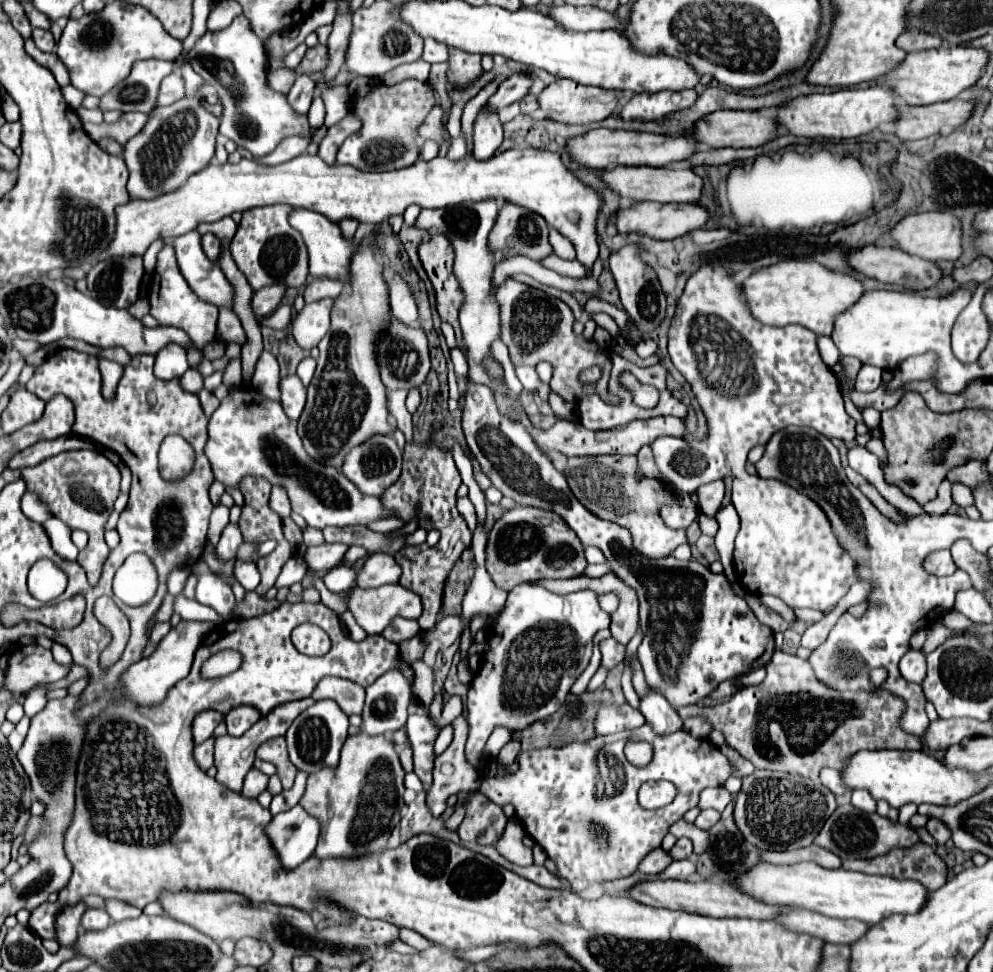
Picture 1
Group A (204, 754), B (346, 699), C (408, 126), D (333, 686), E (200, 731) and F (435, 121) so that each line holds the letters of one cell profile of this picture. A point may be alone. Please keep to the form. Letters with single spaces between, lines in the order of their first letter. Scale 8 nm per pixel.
A
B D
C
E
F

